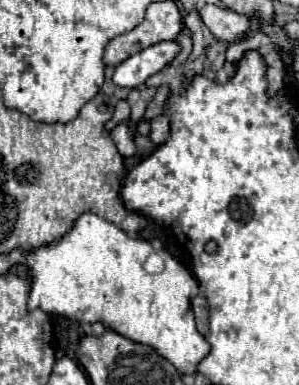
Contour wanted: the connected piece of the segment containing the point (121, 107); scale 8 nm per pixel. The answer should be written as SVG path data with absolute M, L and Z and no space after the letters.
M119 100L117 106L115 106L115 114L113 114L113 118L105 124L105 128L107 128L107 130L113 130L115 126L127 122L127 120L129 120L129 114L131 114L131 108L129 108L127 100Z

